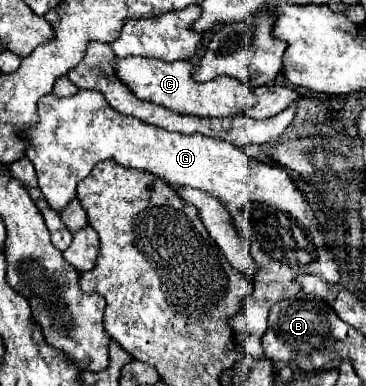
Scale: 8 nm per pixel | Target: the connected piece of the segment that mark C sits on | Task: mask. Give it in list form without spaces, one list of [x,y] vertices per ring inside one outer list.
[[[124,57],[114,61],[114,71],[118,79],[128,85],[128,89],[144,101],[162,105],[178,115],[196,115],[196,117],[228,117],[246,113],[254,105],[254,93],[250,87],[240,85],[240,81],[230,77],[218,77],[206,83],[192,81],[192,63],[190,61],[172,61],[164,63],[154,57]]]

